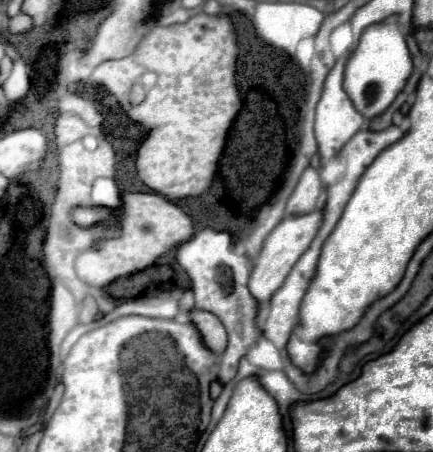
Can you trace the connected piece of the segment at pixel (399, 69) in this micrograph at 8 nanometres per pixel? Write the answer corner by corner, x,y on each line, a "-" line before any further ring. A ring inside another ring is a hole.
391,16
387,18
387,22
369,26
363,32
357,50
351,54
345,66
345,90
349,98
355,102
355,108
365,118
375,118
381,112
385,112
389,104
397,98
411,70
413,70
413,62
411,62
411,54
405,42
405,34
397,18

